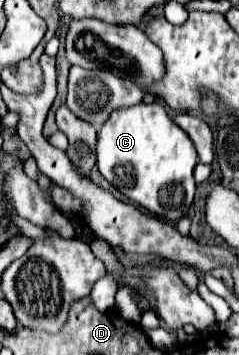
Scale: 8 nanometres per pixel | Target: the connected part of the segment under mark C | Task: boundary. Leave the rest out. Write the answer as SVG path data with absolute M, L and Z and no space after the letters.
M157 101L113 111L97 133L99 173L125 197L167 221L179 221L189 213L195 197L193 169L197 163L197 151L191 139L173 123L165 107Z

